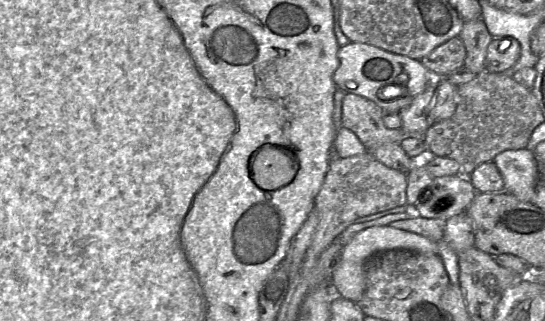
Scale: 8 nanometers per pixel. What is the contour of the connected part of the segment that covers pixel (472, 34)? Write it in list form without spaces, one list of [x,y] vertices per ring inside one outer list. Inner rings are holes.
[[[480,18],[464,23],[460,38],[466,51],[463,70],[479,74],[484,70],[487,48],[492,36]]]

